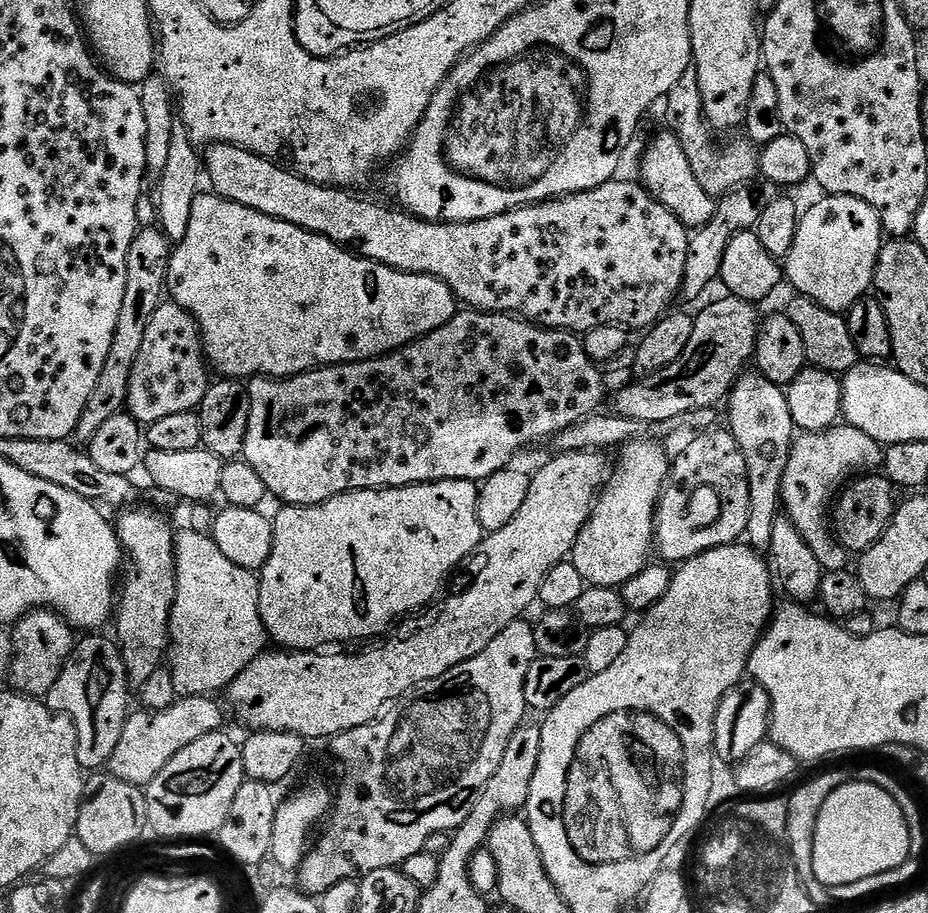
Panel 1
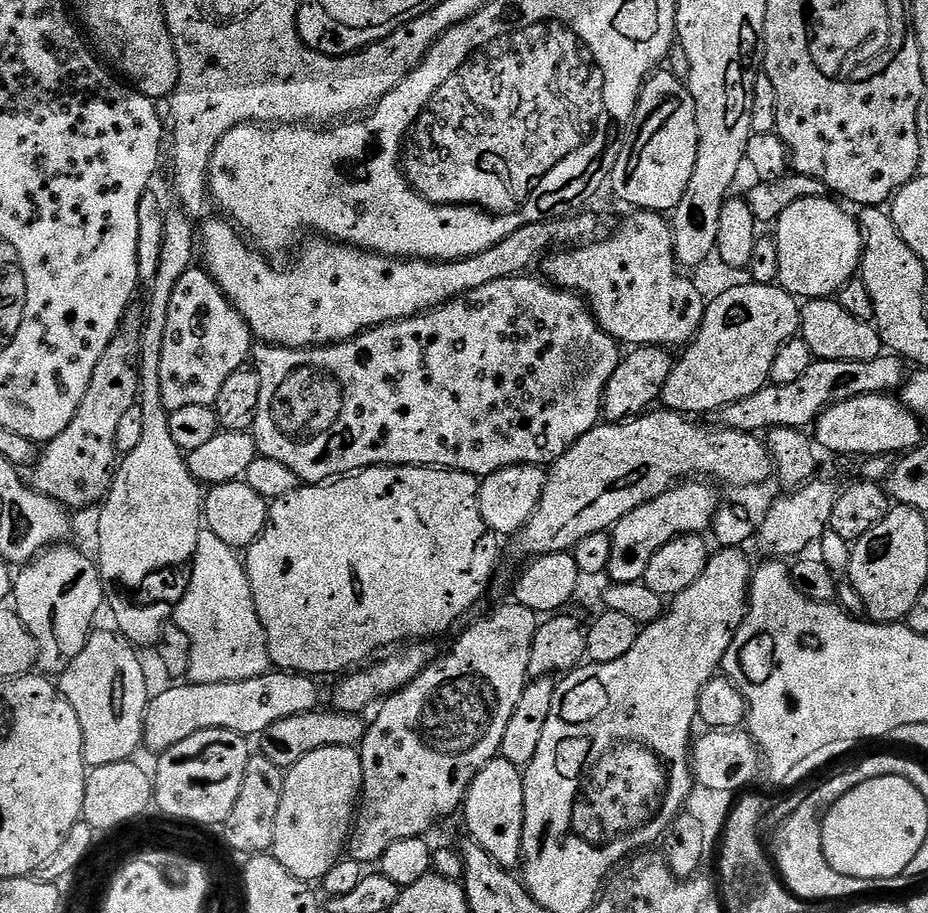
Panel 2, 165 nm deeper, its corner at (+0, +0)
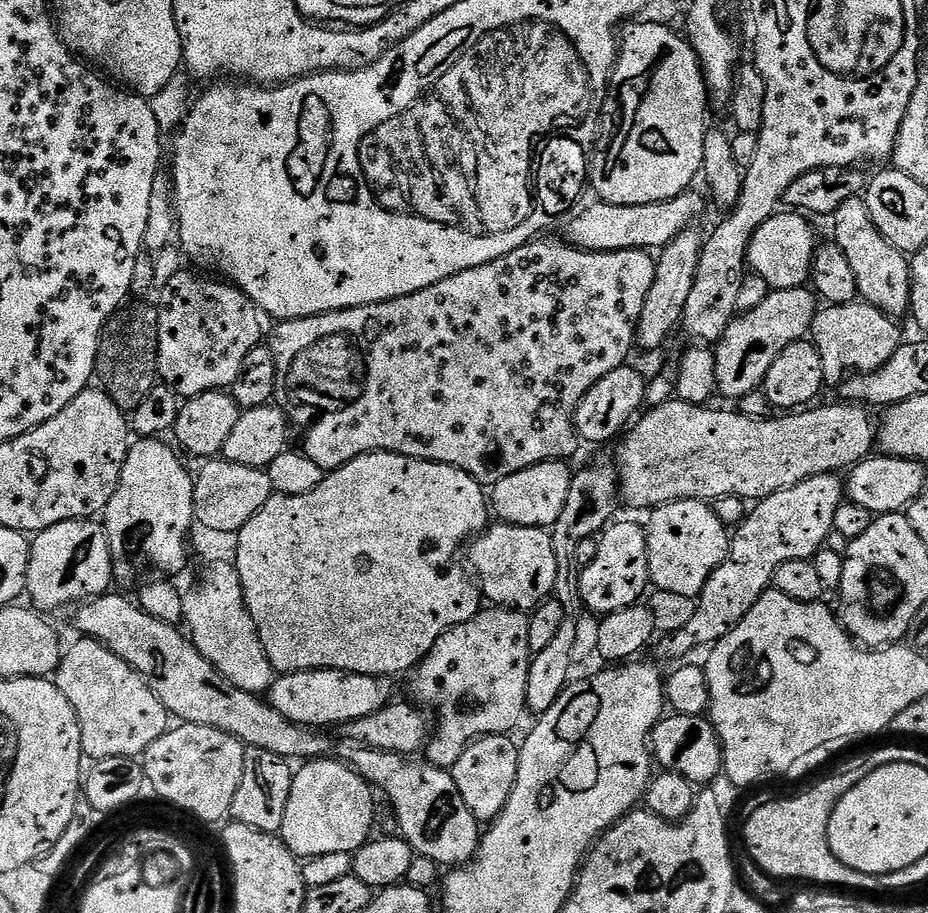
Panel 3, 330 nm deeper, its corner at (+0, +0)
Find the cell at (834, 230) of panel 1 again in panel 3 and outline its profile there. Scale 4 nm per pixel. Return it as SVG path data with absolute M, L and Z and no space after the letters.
M780 210L754 234L748 247L747 267L755 275L766 278L769 289L802 288L809 283L812 260L816 257L818 239L808 225L809 217L795 210Z

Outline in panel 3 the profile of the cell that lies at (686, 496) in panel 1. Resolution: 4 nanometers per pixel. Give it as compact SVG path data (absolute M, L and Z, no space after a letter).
M628 520L621 524L609 524L599 537L598 554L594 554L594 562L583 565L581 572L584 573L580 576L580 596L589 613L603 618L611 612L629 608L631 604L641 603L642 597L650 588L647 531Z

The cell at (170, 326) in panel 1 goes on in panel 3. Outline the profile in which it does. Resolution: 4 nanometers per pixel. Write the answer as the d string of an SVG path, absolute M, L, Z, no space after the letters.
M183 270L158 292L158 376L181 398L231 389L242 362L246 362L246 354L261 343L260 309L235 284L216 280Z

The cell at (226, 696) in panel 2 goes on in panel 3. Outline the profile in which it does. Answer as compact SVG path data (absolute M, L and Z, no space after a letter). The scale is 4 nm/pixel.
M333 668L309 672L286 672L277 675L266 693L268 703L291 724L303 724L305 728L328 730L331 724L343 726L358 718L366 718L389 703L387 683L375 676L363 676Z

